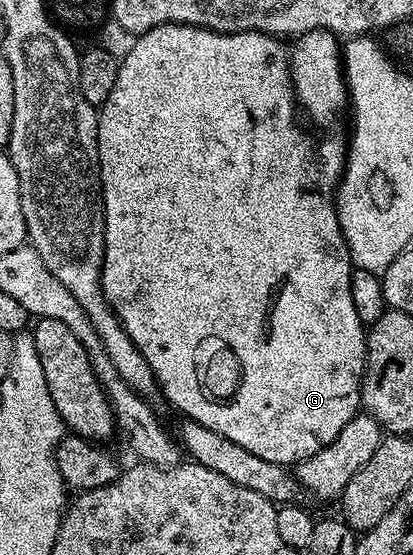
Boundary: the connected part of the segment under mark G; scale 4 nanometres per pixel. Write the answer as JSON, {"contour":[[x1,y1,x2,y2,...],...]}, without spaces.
{"contour":[[160,25,151,31,140,34,137,41,125,53,125,58,120,58,117,66,117,78,115,87,111,87,111,95,107,95,105,104,100,106,97,115,97,154,101,164,101,198,105,200,105,258,101,268,101,290,105,293,107,303,113,309,113,314,121,320,121,326,131,335,135,347,147,359,151,371,157,380,157,388,160,396,166,397,175,408,182,414,182,418,203,423,203,427,211,427,223,439,231,439,231,443,239,443,239,447,251,451,251,455,259,455,259,459,267,459,267,463,279,463,286,467,296,467,301,461,306,461,311,455,323,451,351,423,353,417,358,416,361,409,361,377,365,374,365,338,367,336,366,326,362,325,359,315,355,315,355,303,351,303,351,275,355,268,349,260,349,248,345,242,343,231,339,227,337,218,337,202,335,194,345,167,347,156,347,145,344,140,337,137,325,137,316,145,303,130,297,126,293,118,293,93,292,87,297,92,299,100,305,104,309,117,319,124,325,125,333,121,341,112,346,112,349,91,345,83,345,71,343,68,343,49,338,38,325,29,316,29,310,33,302,33,300,37,292,42,288,49,282,38,274,37,271,33,259,33,255,29,248,29,242,33,216,33,213,29,204,29,198,25]]}

